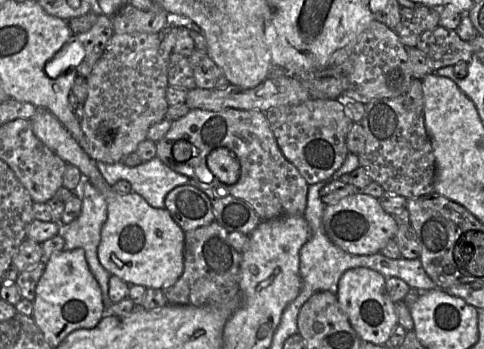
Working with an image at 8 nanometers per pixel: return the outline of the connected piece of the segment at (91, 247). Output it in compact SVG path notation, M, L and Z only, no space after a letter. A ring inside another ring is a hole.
M83 176L84 188L80 215L71 223L61 225L59 234L64 238L64 250L82 248L89 269L97 280L105 310L113 303L108 293L111 277L98 259L97 249L101 239L101 229L107 219L107 202L90 180Z

